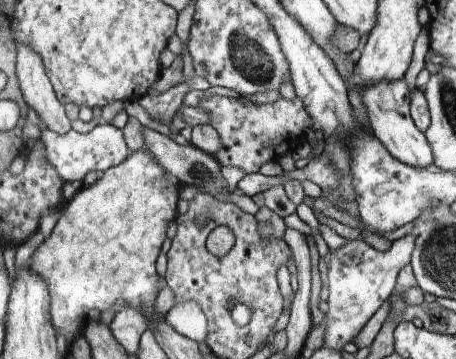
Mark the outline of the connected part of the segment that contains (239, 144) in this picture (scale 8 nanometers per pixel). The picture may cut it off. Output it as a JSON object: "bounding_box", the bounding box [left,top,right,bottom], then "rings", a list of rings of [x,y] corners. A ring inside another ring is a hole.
{"bounding_box":[200,95,313,174],"rings":[[[215,95],[205,99],[200,107],[209,111],[211,125],[217,129],[223,141],[221,151],[216,158],[220,165],[236,166],[247,174],[258,172],[267,161],[274,161],[291,152],[305,140],[305,131],[313,129],[313,119],[307,113],[303,99],[296,95],[293,99],[276,100],[273,103],[249,105],[239,98],[219,97]]]}

